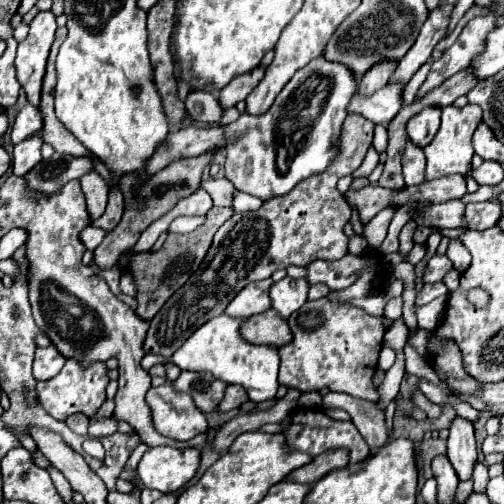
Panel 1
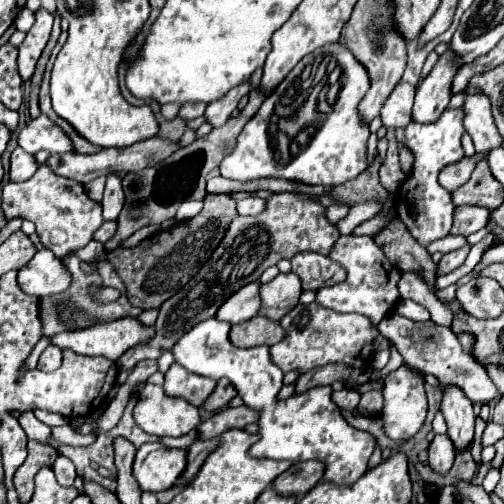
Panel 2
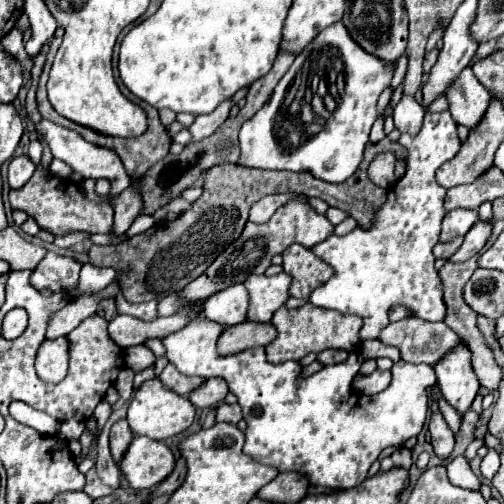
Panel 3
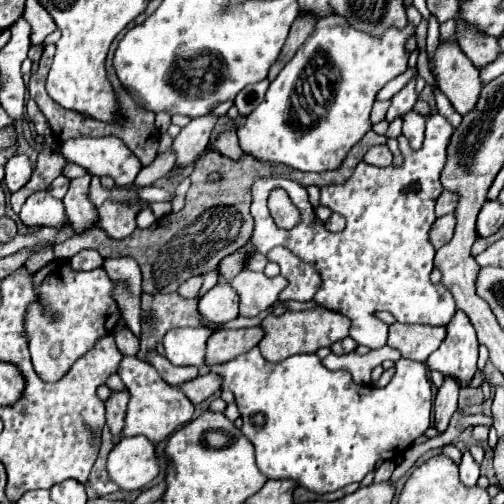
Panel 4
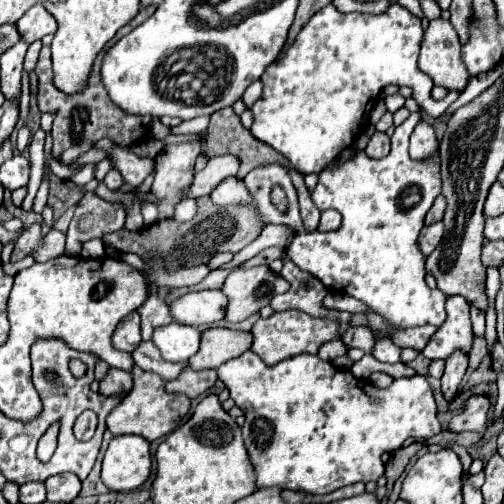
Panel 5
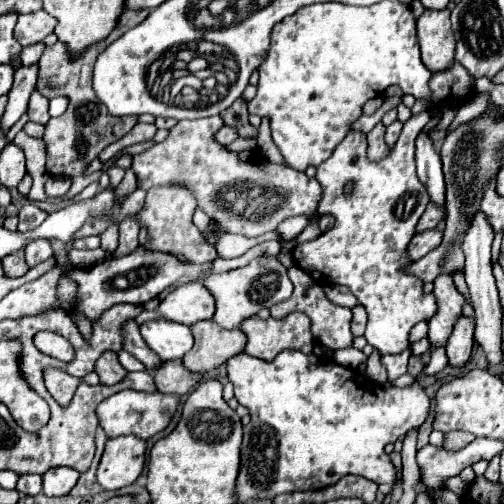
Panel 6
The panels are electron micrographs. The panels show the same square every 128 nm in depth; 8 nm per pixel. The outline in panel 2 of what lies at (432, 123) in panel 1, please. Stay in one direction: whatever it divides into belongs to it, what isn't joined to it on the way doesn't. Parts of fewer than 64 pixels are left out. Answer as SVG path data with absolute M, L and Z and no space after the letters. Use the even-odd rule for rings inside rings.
M448 48L416 90L416 102L412 110L414 122L432 122L444 112L452 98L452 76L456 76L458 68L460 58L456 58Z

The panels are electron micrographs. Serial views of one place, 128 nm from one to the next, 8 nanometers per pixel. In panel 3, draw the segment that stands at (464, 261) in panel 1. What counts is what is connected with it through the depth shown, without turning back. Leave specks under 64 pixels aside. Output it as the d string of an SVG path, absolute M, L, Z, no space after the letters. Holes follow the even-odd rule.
M457 237L456 240L452 240L452 242L438 242L438 244L434 246L434 256L448 260L448 258L460 248L460 244L463 242L463 237Z

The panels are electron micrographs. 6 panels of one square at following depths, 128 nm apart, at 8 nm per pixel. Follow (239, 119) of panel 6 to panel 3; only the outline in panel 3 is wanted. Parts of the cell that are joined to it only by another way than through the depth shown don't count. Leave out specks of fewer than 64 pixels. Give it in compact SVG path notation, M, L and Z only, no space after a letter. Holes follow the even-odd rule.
M384 138L384 140L376 142L376 144L368 142L368 148L364 150L364 160L360 162L360 168L352 174L352 178L344 180L344 184L324 184L324 180L316 180L314 176L308 176L306 172L302 172L302 174L296 174L296 172L280 172L280 170L264 170L264 172L260 172L258 168L240 168L240 164L216 164L214 168L210 168L206 172L204 192L202 192L202 196L196 202L192 202L192 208L190 210L186 210L184 214L180 214L172 222L158 220L150 230L146 230L146 232L142 232L138 236L126 238L120 244L108 244L108 246L96 246L94 244L88 250L88 258L96 266L112 266L116 270L130 268L128 276L122 278L122 294L126 296L126 300L130 300L130 302L162 300L164 296L186 288L192 280L196 280L196 276L200 276L202 272L208 270L208 264L212 264L212 260L216 260L216 256L220 252L224 252L224 248L228 248L228 244L232 244L232 240L238 240L240 238L240 232L244 232L244 226L248 222L248 210L252 208L252 204L256 200L260 200L266 194L274 194L274 192L300 192L300 194L306 194L306 196L318 196L324 202L328 202L330 206L336 206L336 208L344 210L346 214L354 216L360 226L368 226L372 222L374 210L384 202L386 190L380 188L380 186L376 186L368 178L366 168L368 168L368 164L372 162L372 158L378 152L392 151L397 151L398 159L407 161L407 151L398 142L390 142L388 138Z

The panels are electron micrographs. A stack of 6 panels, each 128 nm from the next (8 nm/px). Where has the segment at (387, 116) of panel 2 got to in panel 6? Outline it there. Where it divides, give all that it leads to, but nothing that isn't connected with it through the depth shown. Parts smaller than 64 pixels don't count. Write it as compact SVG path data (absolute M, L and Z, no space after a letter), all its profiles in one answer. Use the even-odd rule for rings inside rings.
M420 134L416 138L416 168L418 168L420 182L426 186L430 194L430 200L444 208L446 182L442 174L442 162L440 162L440 156L434 152L434 146L428 134Z

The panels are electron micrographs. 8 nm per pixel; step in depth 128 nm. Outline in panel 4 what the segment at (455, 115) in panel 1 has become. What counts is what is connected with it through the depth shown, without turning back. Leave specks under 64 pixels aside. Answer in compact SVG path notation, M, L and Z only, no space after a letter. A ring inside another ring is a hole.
M430 116L428 134L420 150L412 150L408 140L400 134L398 146L404 158L402 166L378 168L360 162L352 176L344 184L332 184L320 188L320 204L332 208L346 218L346 228L338 234L326 232L324 224L314 216L314 210L306 198L306 190L288 178L258 178L252 184L252 206L256 228L252 234L252 246L256 252L266 254L274 246L284 246L300 260L310 262L320 278L322 286L314 300L328 310L340 312L352 320L350 336L368 348L372 348L372 316L376 310L390 312L404 324L430 324L446 326L456 312L452 294L442 284L430 282L434 248L428 242L428 230L434 224L434 204L444 190L440 184L440 172L446 162L446 146L452 136L452 124L440 116ZM272 188L284 188L300 210L300 222L292 230L276 228L266 200Z

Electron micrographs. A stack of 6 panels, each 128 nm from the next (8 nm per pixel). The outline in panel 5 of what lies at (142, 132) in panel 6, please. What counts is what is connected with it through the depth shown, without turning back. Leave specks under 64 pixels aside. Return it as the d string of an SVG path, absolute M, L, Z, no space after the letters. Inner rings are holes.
M88 164L79 173L71 176L67 180L70 180L78 185L85 185L91 180L95 179L95 166L96 164Z

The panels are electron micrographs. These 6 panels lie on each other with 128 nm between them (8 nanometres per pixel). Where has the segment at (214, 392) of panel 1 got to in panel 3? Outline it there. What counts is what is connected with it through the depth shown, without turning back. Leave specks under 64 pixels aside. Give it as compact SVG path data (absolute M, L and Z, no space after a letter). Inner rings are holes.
M168 364L158 378L162 380L162 384L166 388L170 388L174 392L180 392L180 396L188 396L186 392L192 392L194 388L198 388L204 382L204 378L200 378L200 376L184 376L182 372L176 370L174 364Z

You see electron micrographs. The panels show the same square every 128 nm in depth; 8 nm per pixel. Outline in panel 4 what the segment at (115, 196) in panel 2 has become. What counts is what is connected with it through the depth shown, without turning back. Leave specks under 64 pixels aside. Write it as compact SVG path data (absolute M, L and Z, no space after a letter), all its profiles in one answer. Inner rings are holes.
M114 136L76 138L58 144L56 150L70 162L90 170L90 174L112 176L118 186L132 184L142 170L140 160Z

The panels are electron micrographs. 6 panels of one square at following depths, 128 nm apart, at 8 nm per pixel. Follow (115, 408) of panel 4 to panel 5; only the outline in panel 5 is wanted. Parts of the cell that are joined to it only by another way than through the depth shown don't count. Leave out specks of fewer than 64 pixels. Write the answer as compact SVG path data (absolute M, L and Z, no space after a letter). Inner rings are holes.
M110 368L108 374L100 380L100 392L106 396L118 394L118 392L130 392L132 388L132 374L124 370Z

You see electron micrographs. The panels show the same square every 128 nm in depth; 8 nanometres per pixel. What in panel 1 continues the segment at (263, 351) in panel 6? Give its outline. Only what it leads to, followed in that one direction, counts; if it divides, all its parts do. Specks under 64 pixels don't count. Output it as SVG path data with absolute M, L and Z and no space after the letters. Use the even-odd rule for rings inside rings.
M320 298L306 302L286 322L294 338L290 344L278 348L280 384L302 392L330 388L334 392L346 392L354 398L378 400L372 374L376 370L384 338L382 318L374 318L356 306L336 306L330 300Z

